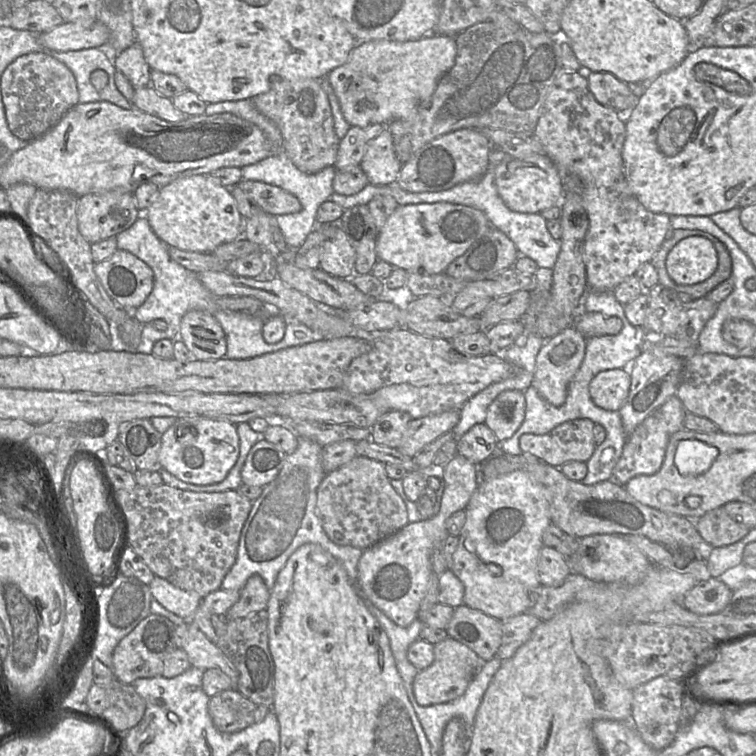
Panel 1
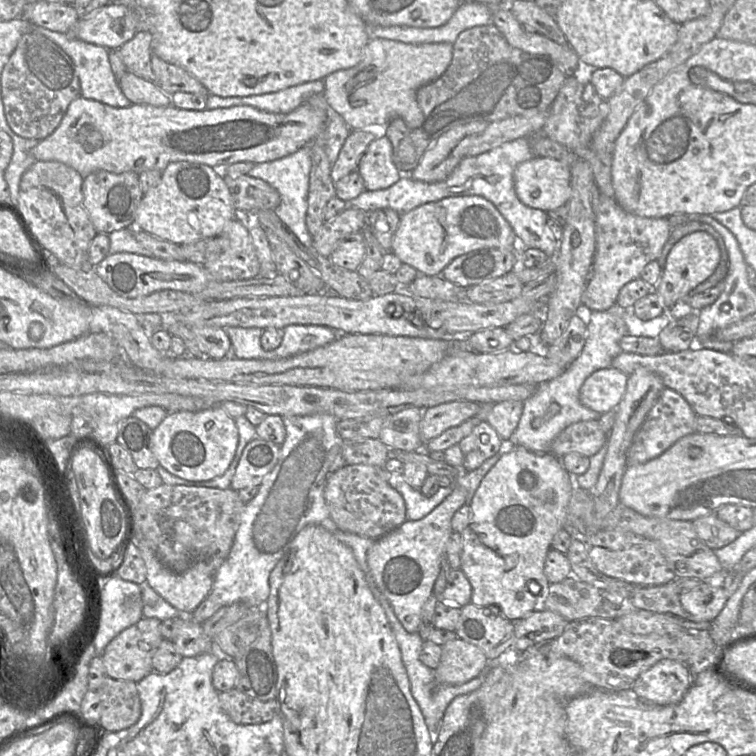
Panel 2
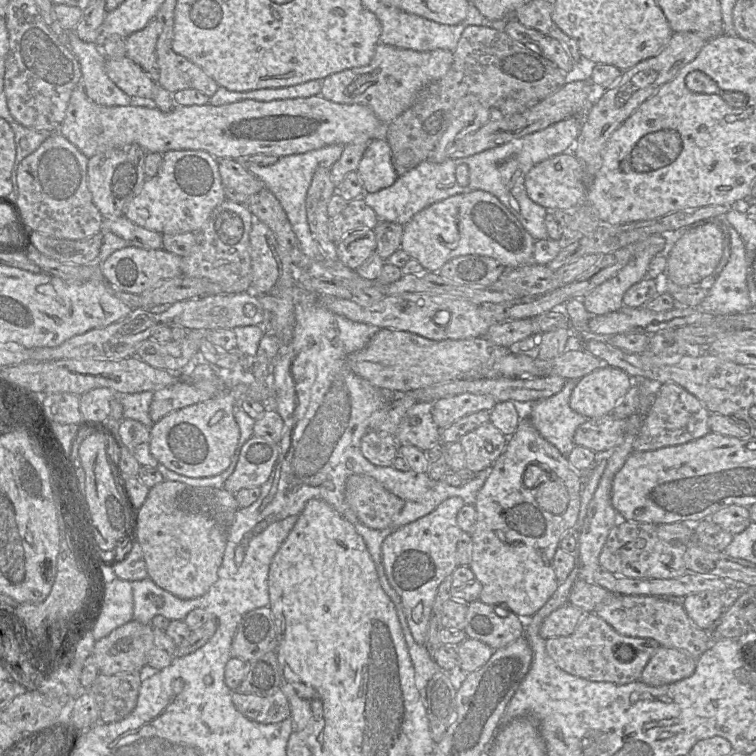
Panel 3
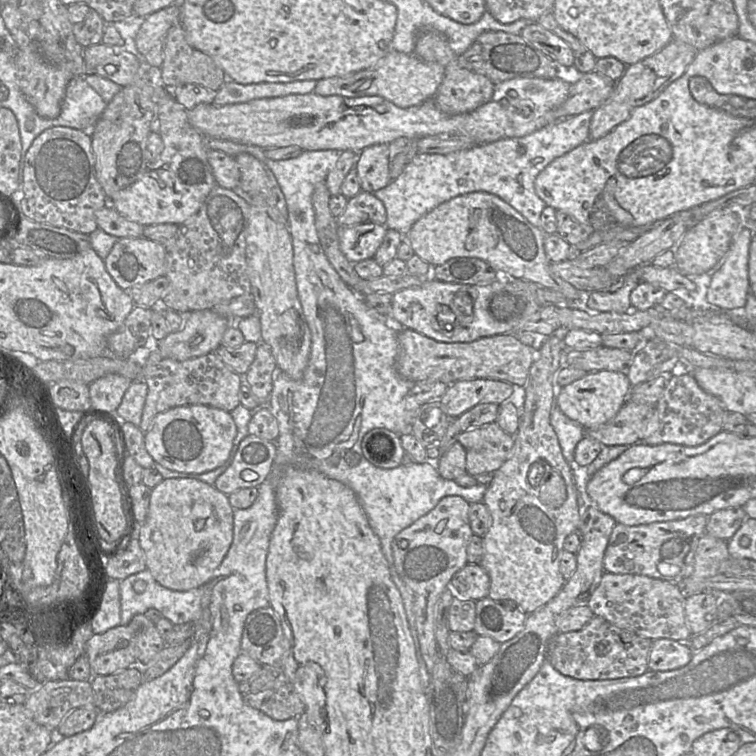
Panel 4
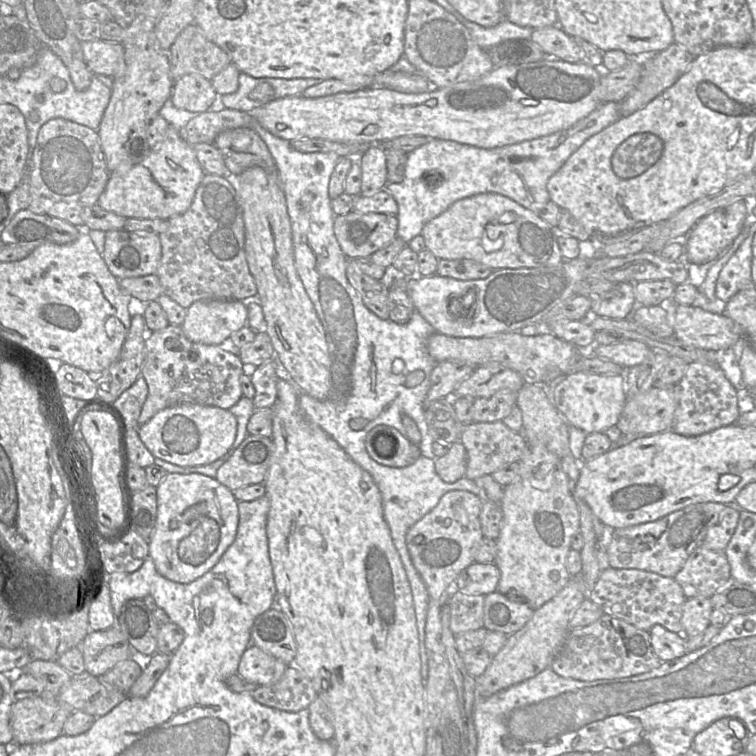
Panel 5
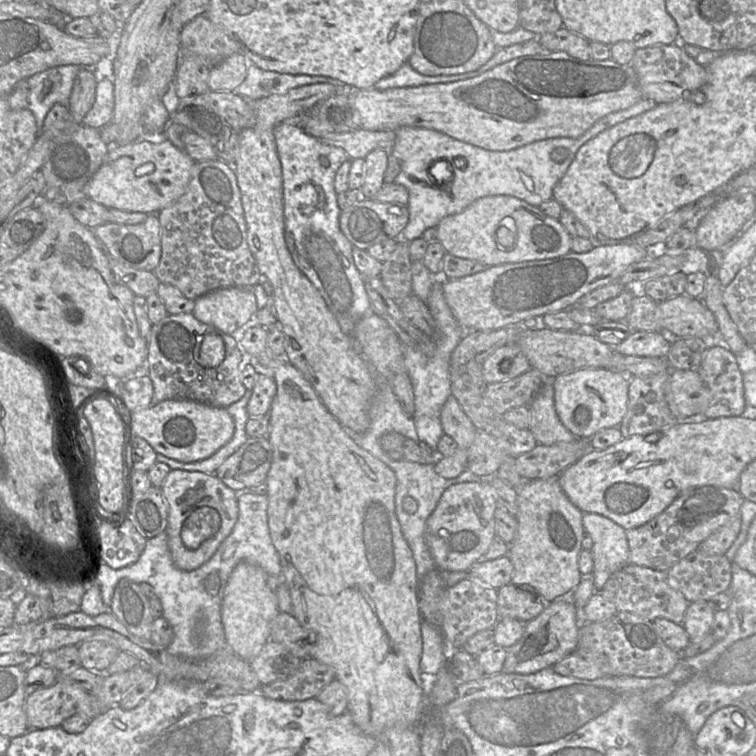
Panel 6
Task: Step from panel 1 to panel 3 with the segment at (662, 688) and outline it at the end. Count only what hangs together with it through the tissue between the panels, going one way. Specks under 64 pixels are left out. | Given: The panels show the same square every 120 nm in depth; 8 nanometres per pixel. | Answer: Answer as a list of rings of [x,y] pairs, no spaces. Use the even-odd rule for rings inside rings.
[[[660,646],[645,666],[640,681],[650,686],[662,686],[690,677],[697,659],[677,648]]]

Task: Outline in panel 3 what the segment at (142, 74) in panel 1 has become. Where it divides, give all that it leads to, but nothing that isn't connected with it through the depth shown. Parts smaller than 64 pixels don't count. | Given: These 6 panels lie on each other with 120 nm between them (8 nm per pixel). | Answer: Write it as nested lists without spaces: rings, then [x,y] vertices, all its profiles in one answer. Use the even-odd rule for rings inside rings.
[[[154,18],[145,28],[125,38],[126,57],[139,65],[155,82],[159,77],[156,44],[159,22]]]

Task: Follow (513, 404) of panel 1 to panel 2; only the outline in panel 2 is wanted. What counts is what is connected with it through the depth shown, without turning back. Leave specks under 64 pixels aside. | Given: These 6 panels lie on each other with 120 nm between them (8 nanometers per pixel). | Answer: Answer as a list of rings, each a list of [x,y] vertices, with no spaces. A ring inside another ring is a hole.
[[[518,400],[495,403],[486,421],[496,430],[502,440],[509,440],[518,426],[523,408],[524,402]]]

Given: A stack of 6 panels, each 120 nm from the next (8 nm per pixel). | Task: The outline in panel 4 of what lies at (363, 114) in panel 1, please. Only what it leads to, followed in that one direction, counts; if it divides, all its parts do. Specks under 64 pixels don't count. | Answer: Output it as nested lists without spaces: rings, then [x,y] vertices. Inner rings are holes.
[[[391,51],[369,69],[318,80],[313,92],[321,96],[340,95],[349,98],[377,95],[400,108],[407,108],[433,98],[443,80],[444,72],[445,68],[438,63],[425,62],[414,54]]]

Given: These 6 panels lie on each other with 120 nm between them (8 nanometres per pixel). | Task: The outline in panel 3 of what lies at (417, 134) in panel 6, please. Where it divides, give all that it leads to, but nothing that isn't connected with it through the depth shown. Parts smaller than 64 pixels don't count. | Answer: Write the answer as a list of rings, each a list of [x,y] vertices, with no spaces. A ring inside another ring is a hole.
[[[571,116],[542,130],[464,158],[447,158],[440,163],[424,160],[398,176],[391,186],[375,193],[363,193],[362,197],[379,220],[405,225],[415,214],[436,202],[454,195],[483,190],[493,194],[505,205],[535,240],[546,239],[548,235],[544,220],[548,211],[528,197],[524,185],[525,175],[539,162],[571,151],[582,121],[579,116]]]

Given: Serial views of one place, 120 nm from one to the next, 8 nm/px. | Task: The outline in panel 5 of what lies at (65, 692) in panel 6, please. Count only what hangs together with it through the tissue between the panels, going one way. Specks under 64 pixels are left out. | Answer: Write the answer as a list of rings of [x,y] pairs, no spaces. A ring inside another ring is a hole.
[[[46,694],[15,701],[11,707],[10,723],[13,732],[12,745],[49,742],[63,734],[63,726],[72,712],[63,707],[56,696]]]

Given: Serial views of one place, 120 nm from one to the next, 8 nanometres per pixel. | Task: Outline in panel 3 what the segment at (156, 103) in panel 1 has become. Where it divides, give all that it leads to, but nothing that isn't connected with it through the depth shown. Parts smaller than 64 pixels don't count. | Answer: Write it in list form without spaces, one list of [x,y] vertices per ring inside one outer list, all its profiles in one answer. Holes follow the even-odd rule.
[[[124,56],[107,58],[108,77],[133,100],[131,105],[151,106],[156,82],[135,62]]]

